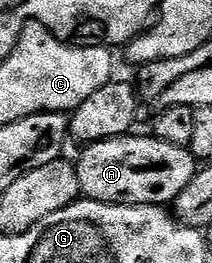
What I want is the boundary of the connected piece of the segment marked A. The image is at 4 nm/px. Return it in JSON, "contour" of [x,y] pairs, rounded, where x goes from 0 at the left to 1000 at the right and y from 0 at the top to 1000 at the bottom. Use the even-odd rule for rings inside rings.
{"contour":[[[580,517],[472,532],[420,544],[392,567],[406,574],[358,601],[358,627],[368,715],[401,749],[439,753],[453,768],[533,768],[542,783],[783,783],[849,749],[868,715],[887,715],[887,700],[915,681],[925,658],[925,605],[882,559],[792,548],[722,517],[632,521]]]}

